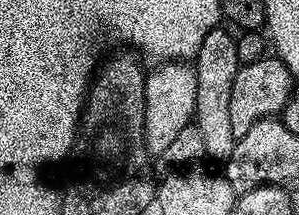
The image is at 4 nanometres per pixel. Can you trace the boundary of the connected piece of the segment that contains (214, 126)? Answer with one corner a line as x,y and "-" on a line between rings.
225,26
211,29
207,38
203,38
195,57
197,97
193,111
197,129
203,134
203,142
210,157
228,157
230,145
234,143
235,137
231,130
231,85
235,83
235,74
241,65
237,56
237,36

